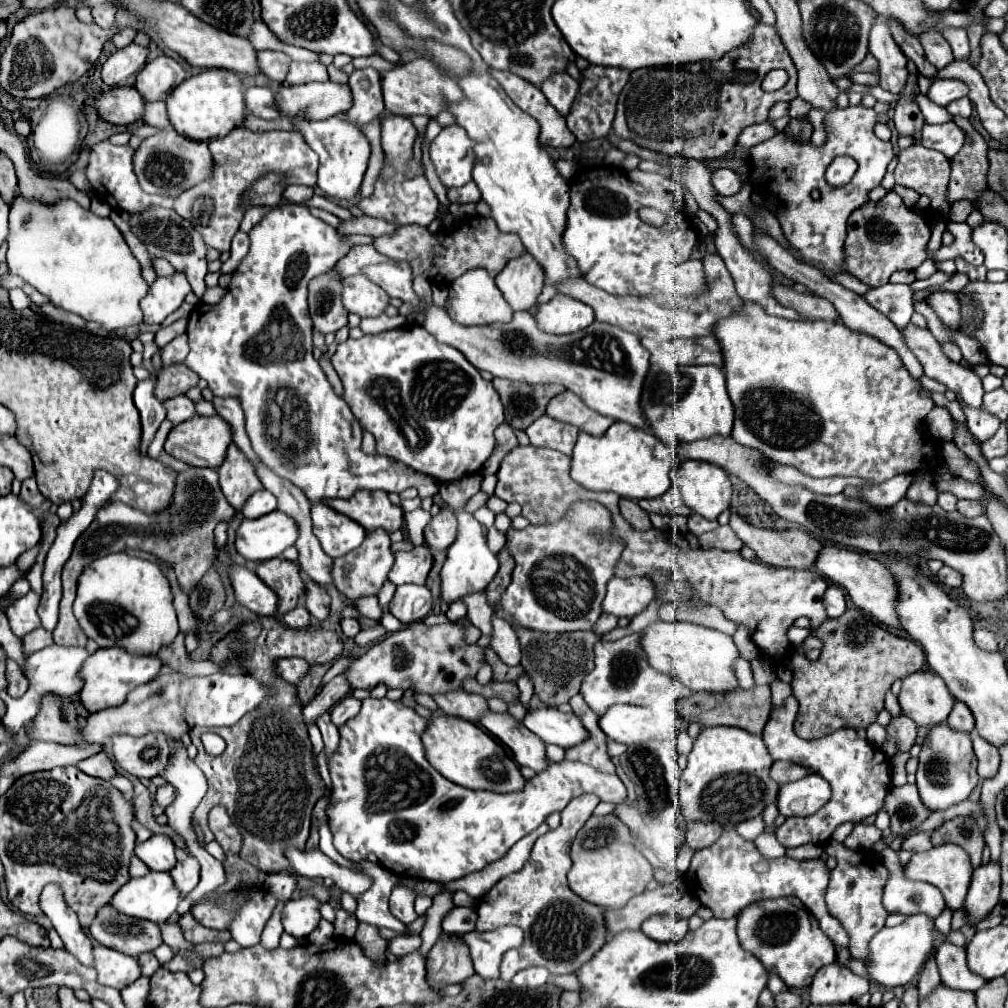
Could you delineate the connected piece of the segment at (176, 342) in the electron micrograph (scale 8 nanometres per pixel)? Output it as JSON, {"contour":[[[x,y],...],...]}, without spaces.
{"contour":[[[186,334],[176,336],[170,344],[164,346],[162,350],[162,360],[164,364],[180,364],[184,360],[184,356],[188,356],[188,338]]]}

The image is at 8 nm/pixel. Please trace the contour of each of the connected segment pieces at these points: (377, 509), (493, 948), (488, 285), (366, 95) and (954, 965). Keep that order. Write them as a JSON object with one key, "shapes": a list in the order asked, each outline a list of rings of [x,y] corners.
{"shapes":[[[[384,490],[356,492],[348,500],[324,500],[324,504],[356,520],[358,524],[364,526],[366,532],[374,532],[382,528],[388,534],[392,534],[400,530],[402,520],[404,520],[402,508],[392,504],[388,498],[388,492]]],[[[502,926],[492,932],[468,932],[460,938],[468,948],[476,974],[484,980],[500,978],[500,962],[506,950],[522,944],[522,930],[518,926]]],[[[472,268],[462,274],[456,282],[450,284],[450,296],[446,302],[446,310],[450,318],[464,326],[478,326],[478,324],[492,324],[492,322],[508,322],[512,320],[512,308],[504,300],[504,294],[496,288],[494,278],[484,268]]],[[[374,68],[356,69],[349,75],[348,84],[356,100],[346,116],[354,126],[364,128],[372,120],[380,118],[385,109],[380,90],[380,74]]],[[[944,940],[938,948],[936,948],[936,964],[942,976],[942,982],[950,988],[958,988],[958,990],[970,990],[976,992],[978,988],[982,988],[982,984],[986,980],[982,980],[982,976],[976,976],[968,970],[966,964],[966,950],[962,946],[954,946],[952,942]]]]}

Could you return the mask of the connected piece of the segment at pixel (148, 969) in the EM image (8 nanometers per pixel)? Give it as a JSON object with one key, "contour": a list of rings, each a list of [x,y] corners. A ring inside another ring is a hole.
{"contour":[[[152,952],[140,954],[138,962],[140,962],[140,968],[142,968],[142,976],[152,976],[160,968],[160,962],[156,960],[156,956]]]}

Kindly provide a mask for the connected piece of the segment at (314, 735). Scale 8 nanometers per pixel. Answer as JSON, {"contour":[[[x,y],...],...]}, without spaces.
{"contour":[[[317,725],[307,726],[307,729],[308,729],[310,740],[313,745],[313,751],[314,751],[313,763],[314,766],[318,769],[317,756],[324,748],[322,735]]]}

